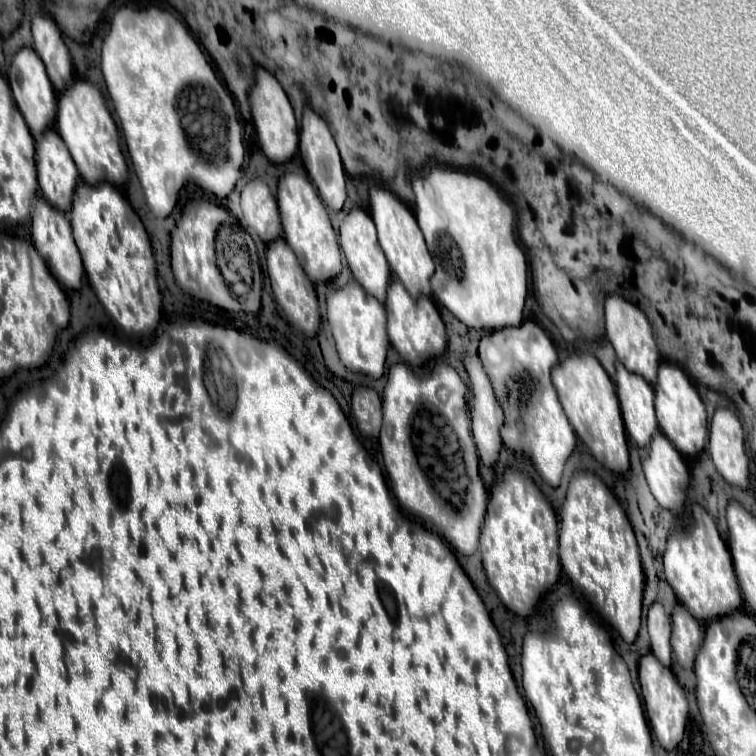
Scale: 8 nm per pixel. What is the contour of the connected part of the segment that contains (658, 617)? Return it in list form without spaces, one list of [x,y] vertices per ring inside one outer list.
[[[656,602],[650,606],[646,620],[648,620],[648,636],[650,636],[652,654],[658,658],[660,664],[664,664],[668,668],[672,662],[672,648],[670,648],[672,624],[670,624],[670,618],[666,616],[664,608]]]

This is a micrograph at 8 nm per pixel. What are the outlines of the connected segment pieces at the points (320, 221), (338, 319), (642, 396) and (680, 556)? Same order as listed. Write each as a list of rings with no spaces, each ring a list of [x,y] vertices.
[[[284,176],[278,186],[278,208],[284,228],[284,240],[296,254],[300,266],[312,284],[328,284],[338,278],[342,268],[340,248],[336,242],[336,232],[330,224],[328,210],[322,204],[316,188],[306,176]]]
[[[350,280],[346,286],[332,288],[326,296],[328,300],[328,324],[336,342],[336,350],[340,356],[340,362],[350,372],[366,374],[372,378],[382,378],[384,364],[386,364],[386,352],[388,352],[388,334],[386,334],[386,310],[364,292],[364,288]]]
[[[616,364],[616,392],[622,408],[622,418],[628,436],[638,448],[650,444],[652,434],[658,430],[654,416],[654,388],[638,374],[632,374]]]
[[[694,506],[694,526],[686,530],[676,530],[668,538],[664,552],[664,576],[672,586],[678,602],[700,622],[728,616],[742,606],[740,586],[732,570],[732,558],[724,540],[720,538],[714,520],[700,508]]]

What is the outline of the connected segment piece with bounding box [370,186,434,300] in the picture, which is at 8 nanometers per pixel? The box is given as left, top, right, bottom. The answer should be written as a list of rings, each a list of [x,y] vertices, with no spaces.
[[[374,186],[370,190],[370,202],[372,202],[370,214],[372,214],[372,220],[378,230],[378,242],[386,254],[386,260],[390,264],[394,278],[398,278],[404,284],[404,288],[408,290],[408,294],[414,300],[418,300],[420,296],[434,298],[434,288],[430,284],[430,278],[434,276],[434,260],[426,248],[426,242],[418,228],[416,218],[392,192],[388,192],[384,188]]]

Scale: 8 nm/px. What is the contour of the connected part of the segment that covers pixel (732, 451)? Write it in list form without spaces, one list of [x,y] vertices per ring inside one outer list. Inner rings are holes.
[[[724,406],[716,410],[710,424],[708,454],[718,474],[730,486],[748,490],[750,470],[748,470],[748,456],[744,448],[744,434],[736,418],[736,412],[732,408]]]

